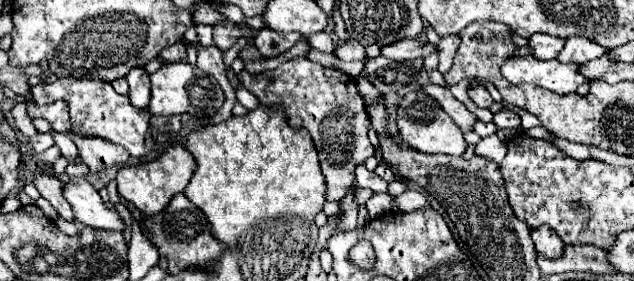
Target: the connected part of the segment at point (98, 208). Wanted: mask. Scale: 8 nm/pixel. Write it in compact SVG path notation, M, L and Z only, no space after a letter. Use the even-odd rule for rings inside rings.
M72 176L64 184L64 198L70 202L78 222L100 230L122 230L124 222L112 204L104 204L98 190L84 178Z

